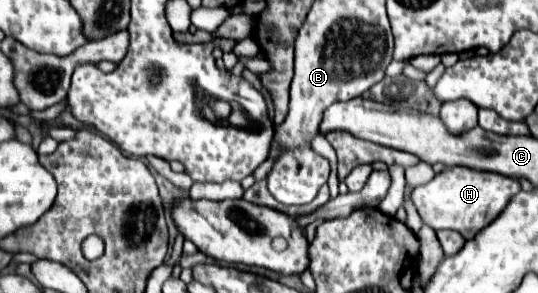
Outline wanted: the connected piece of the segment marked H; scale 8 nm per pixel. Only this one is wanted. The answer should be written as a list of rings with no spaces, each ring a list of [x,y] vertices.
[[[448,167],[430,183],[416,187],[412,191],[412,203],[416,205],[422,221],[434,231],[452,229],[464,239],[472,239],[504,211],[516,193],[520,193],[520,183],[514,177],[504,177],[500,173],[480,173],[468,167]]]

